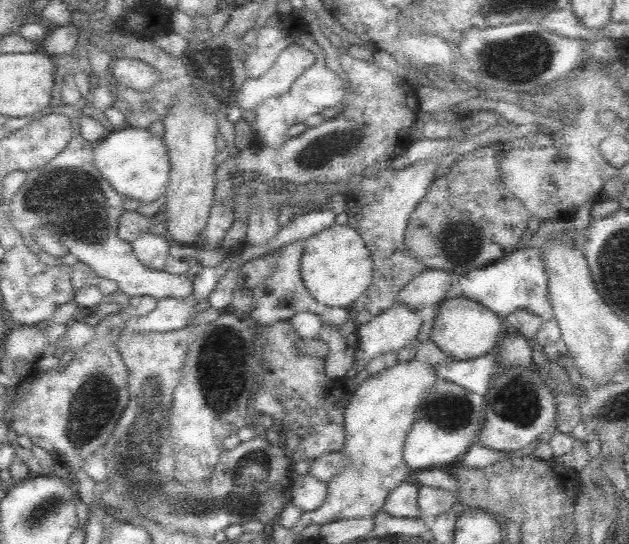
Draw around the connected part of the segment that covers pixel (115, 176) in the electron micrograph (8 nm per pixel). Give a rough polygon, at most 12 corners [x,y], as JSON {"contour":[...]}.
{"contour":[[116,129],[94,149],[110,186],[141,203],[165,195],[161,135]]}

